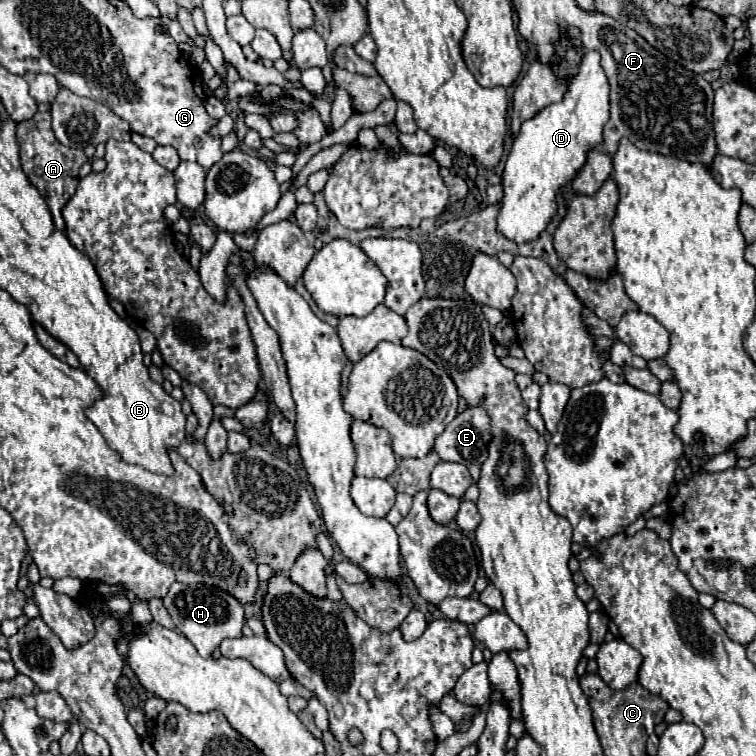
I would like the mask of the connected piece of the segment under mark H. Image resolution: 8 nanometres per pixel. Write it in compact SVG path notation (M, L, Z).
M173 583L169 593L163 597L163 605L169 611L175 627L195 645L201 657L211 657L225 637L241 637L241 627L245 623L243 605L229 593L209 587L209 585L183 585Z

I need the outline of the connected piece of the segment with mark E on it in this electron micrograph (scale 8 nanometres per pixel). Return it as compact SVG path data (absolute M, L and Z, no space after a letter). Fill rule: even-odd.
M483 403L467 405L465 411L445 427L435 439L435 451L443 461L455 461L463 465L481 467L487 459L487 447L491 443L491 417Z

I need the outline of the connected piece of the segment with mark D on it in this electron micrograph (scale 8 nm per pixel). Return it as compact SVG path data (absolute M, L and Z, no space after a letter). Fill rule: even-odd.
M587 51L579 69L569 77L567 91L559 103L547 105L531 119L523 121L513 139L501 185L503 199L497 215L497 231L517 245L539 239L557 215L557 193L571 183L587 161L587 153L603 143L603 127L609 121L609 81L601 67L601 55Z

